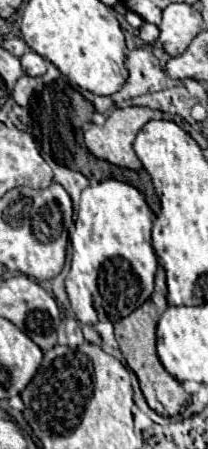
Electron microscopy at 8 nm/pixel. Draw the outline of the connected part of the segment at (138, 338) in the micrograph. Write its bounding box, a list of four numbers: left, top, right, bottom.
[115,267,191,415]

